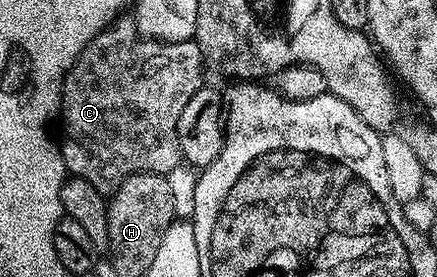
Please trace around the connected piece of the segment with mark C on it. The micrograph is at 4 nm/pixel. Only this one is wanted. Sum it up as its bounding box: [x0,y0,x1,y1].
[58,16,205,196]

